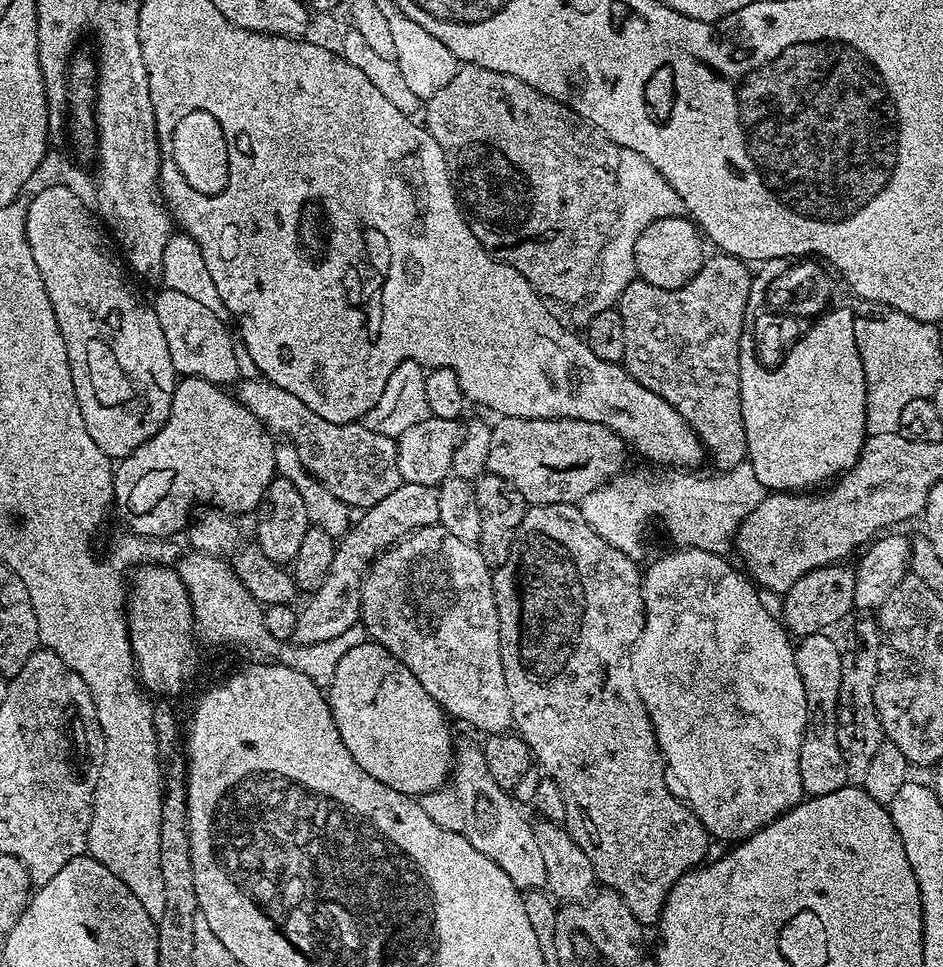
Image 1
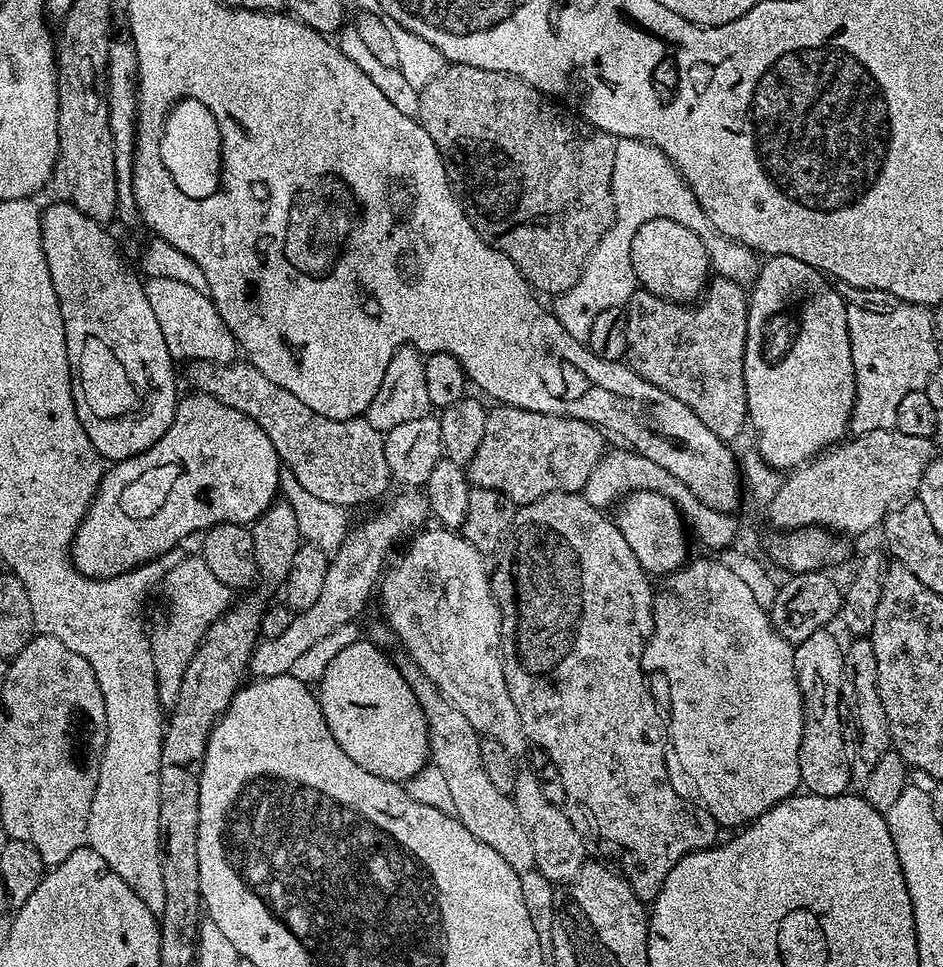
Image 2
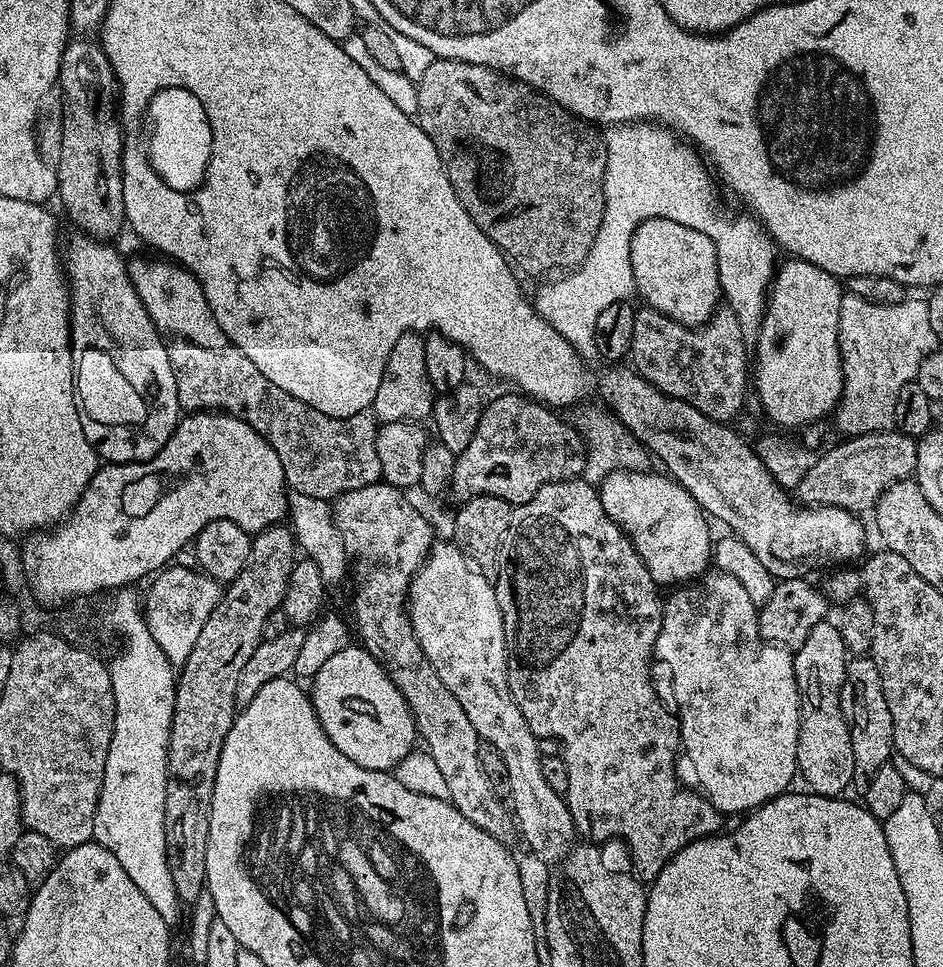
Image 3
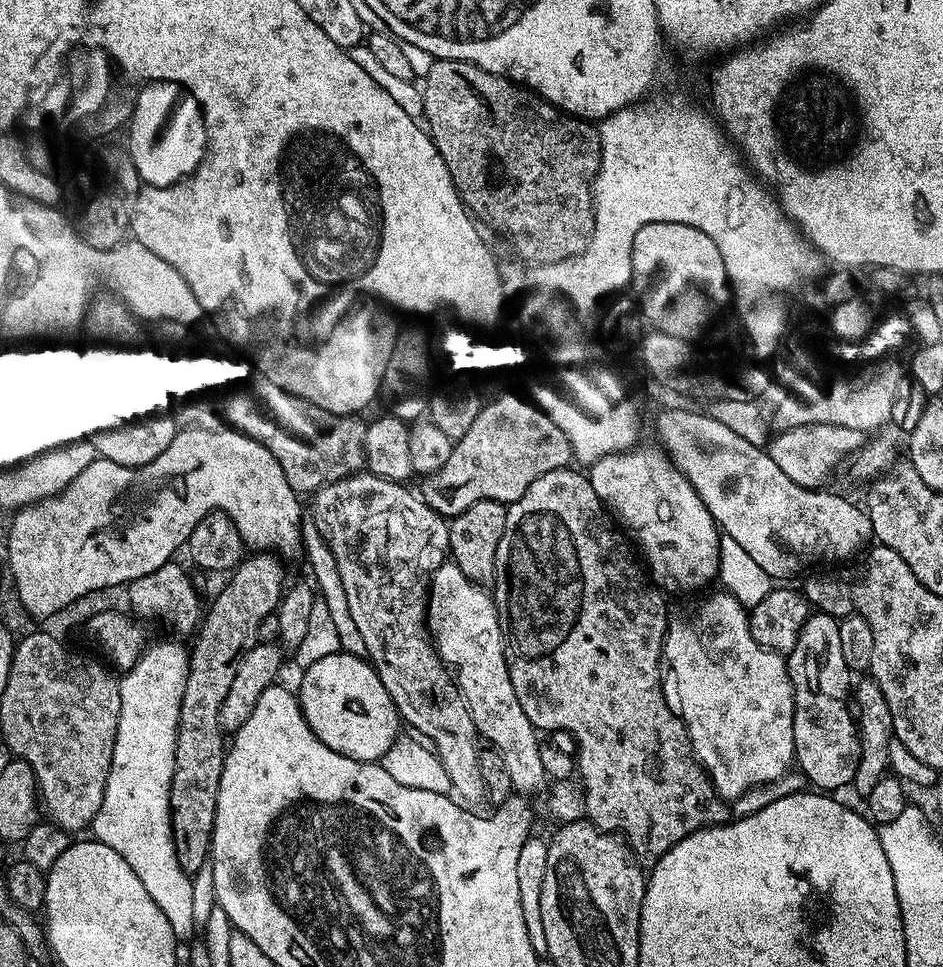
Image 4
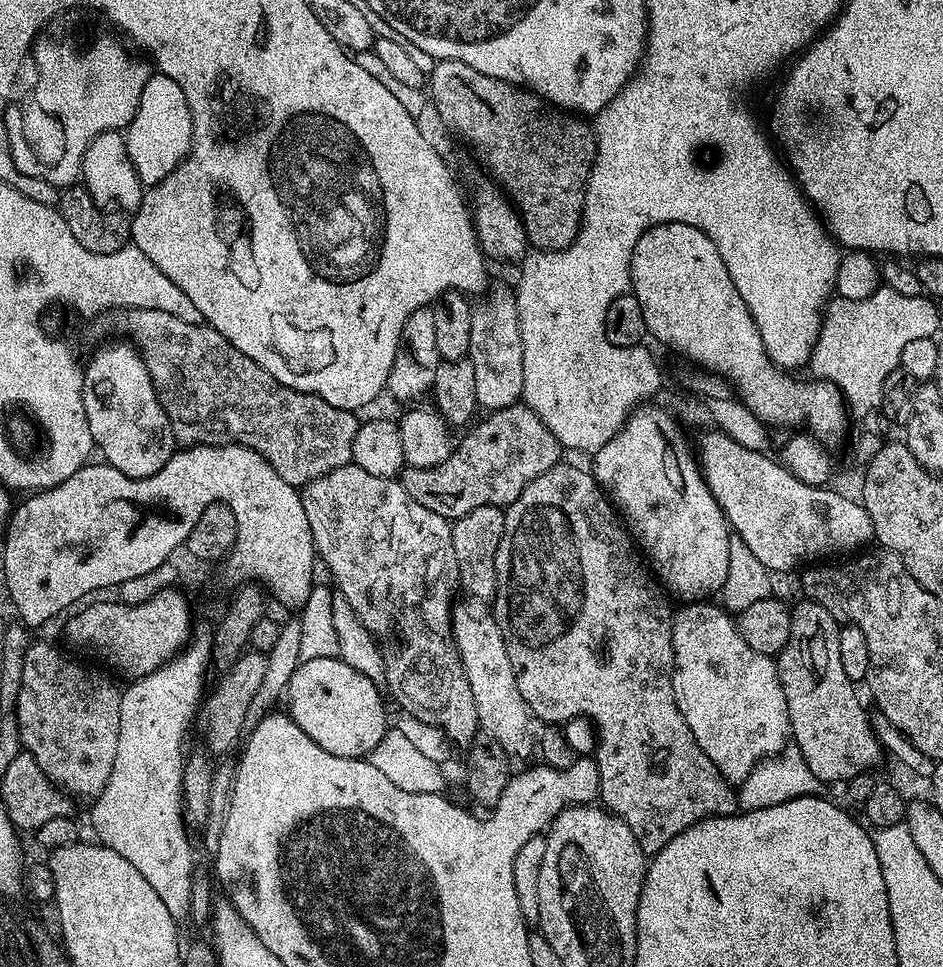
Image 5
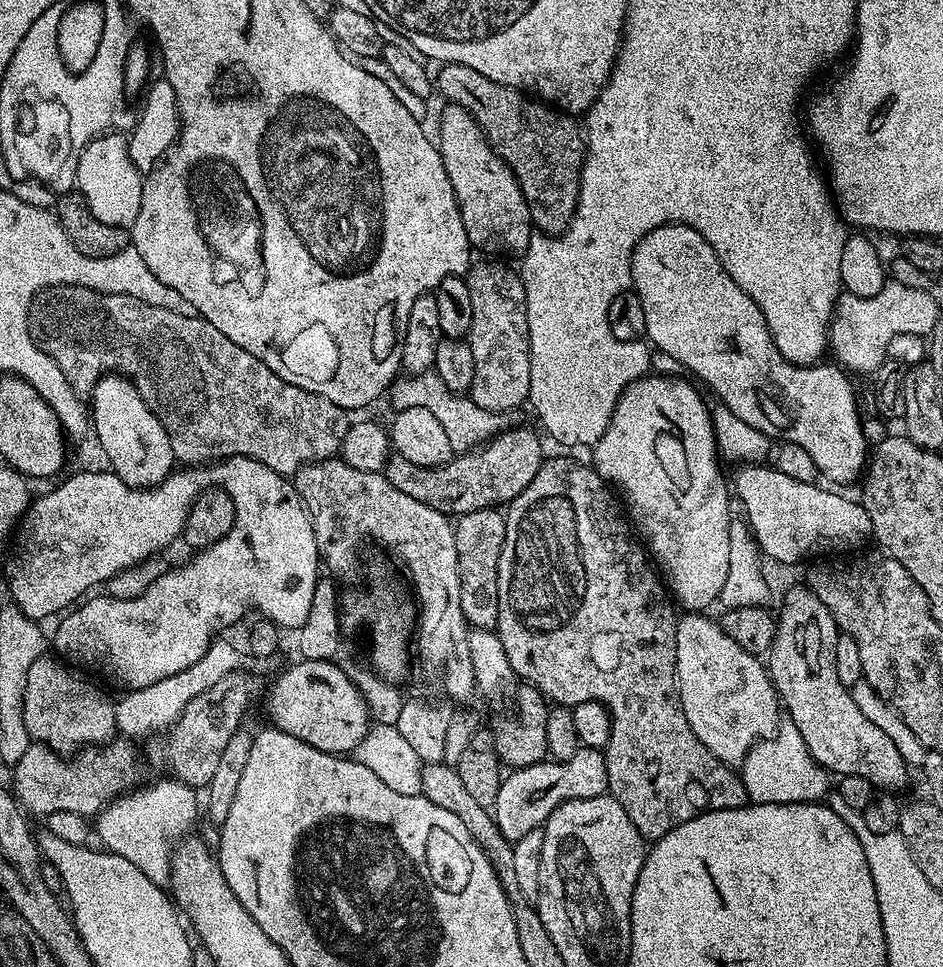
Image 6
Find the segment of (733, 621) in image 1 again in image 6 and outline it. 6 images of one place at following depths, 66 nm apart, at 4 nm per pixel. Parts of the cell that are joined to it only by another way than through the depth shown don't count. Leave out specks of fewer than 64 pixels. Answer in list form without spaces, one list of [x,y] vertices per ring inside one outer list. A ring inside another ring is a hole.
[[[689,612],[681,615],[676,622],[676,692],[680,695],[680,709],[686,714],[686,722],[690,722],[690,730],[698,738],[698,742],[702,742],[702,746],[706,746],[706,750],[710,750],[710,754],[714,754],[714,758],[718,758],[723,764],[729,766],[740,766],[747,756],[747,752],[755,746],[759,740],[773,737],[776,733],[780,721],[782,719],[782,705],[780,697],[776,694],[776,687],[772,685],[772,677],[768,675],[767,667],[762,663],[761,657],[751,656],[746,650],[742,650],[742,646],[738,646],[738,642],[734,642],[734,638],[730,638],[730,634],[726,634],[722,630],[722,626],[715,619],[711,620],[711,615],[701,614],[698,612]]]

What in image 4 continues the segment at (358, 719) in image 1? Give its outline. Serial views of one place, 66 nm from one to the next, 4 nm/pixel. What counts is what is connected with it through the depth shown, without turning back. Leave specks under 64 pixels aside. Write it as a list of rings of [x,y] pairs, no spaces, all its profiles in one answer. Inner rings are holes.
[[[338,651],[314,662],[309,668],[303,669],[304,677],[298,687],[300,709],[304,711],[310,730],[330,750],[342,754],[346,758],[354,758],[361,762],[380,762],[388,750],[388,745],[395,742],[402,732],[402,721],[390,694],[386,694],[386,686],[382,686],[382,678],[378,678],[375,667],[365,657]]]

